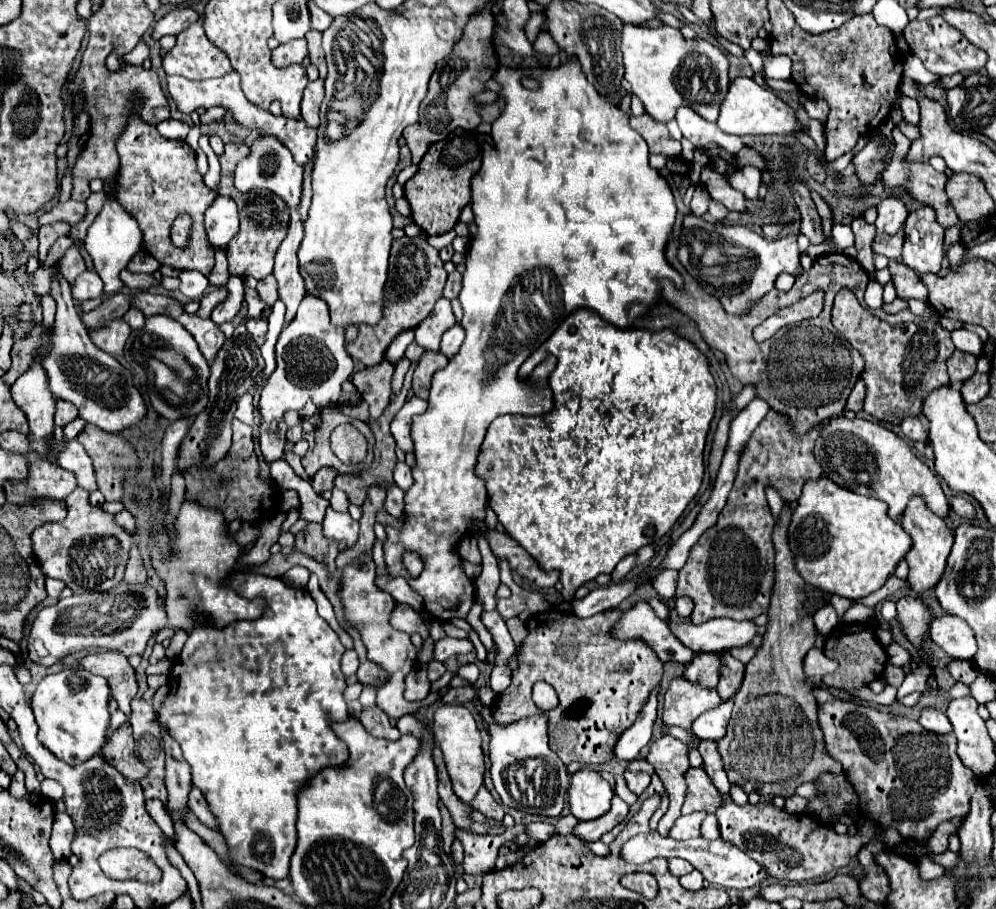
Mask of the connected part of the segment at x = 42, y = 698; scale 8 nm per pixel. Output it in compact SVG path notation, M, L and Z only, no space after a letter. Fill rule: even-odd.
M62 671L58 675L44 677L30 701L36 723L40 727L38 741L68 765L84 763L92 755L102 753L110 727L108 701L110 687L104 677L88 673L86 679L80 679L74 671Z

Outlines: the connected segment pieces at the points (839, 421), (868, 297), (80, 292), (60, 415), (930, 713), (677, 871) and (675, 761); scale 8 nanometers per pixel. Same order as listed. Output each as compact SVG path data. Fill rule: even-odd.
M844 415L826 421L820 429L820 437L816 439L814 459L820 463L824 475L836 485L860 495L872 495L880 501L886 501L888 513L894 519L900 519L912 495L922 495L928 507L936 511L936 515L948 515L948 499L940 487L938 477L912 453L902 437L898 437L894 431L886 429L878 421L862 417L848 419Z
M870 277L866 287L864 300L871 309L878 309L883 305L883 286L872 277Z
M84 271L80 279L76 279L72 297L76 301L86 301L86 299L96 299L102 295L102 279L96 271Z
M58 401L56 403L56 417L54 417L54 421L56 421L56 425L66 425L66 423L70 423L72 419L76 419L78 417L78 411L76 411L76 407L70 403L70 401Z
M926 707L926 709L922 709L918 721L920 721L920 725L922 725L926 731L932 731L932 733L946 735L946 733L952 731L952 725L950 725L946 713L942 713L942 711L934 711L934 707Z
M668 859L668 869L670 869L676 877L682 877L682 875L694 871L694 867L692 867L686 859Z
M664 735L662 739L652 743L650 753L646 755L646 761L654 767L654 773L660 777L670 797L670 807L666 815L662 817L662 821L658 823L658 833L668 835L674 825L674 819L680 817L680 809L686 795L684 775L690 769L688 747L682 741L670 735Z

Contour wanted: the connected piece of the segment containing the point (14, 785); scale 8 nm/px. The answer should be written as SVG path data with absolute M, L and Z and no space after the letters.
M16 771L16 773L12 775L10 793L12 793L14 797L24 797L24 793L26 793L26 787L24 787L24 773L22 773L22 771Z

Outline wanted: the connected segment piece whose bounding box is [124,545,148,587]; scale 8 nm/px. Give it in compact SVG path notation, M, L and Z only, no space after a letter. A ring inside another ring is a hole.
M138 545L132 547L130 551L130 561L128 561L128 567L126 567L126 573L124 573L124 581L130 583L144 583L148 577L146 577L146 569L144 569L144 563L142 563L142 555L140 555L140 549Z

